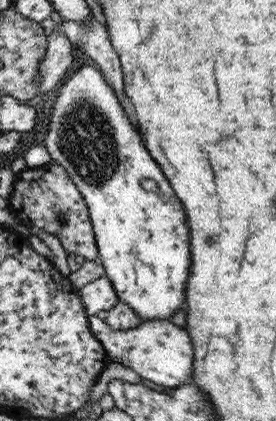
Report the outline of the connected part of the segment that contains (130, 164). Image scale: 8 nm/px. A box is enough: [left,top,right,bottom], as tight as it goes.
[45,64,192,321]

